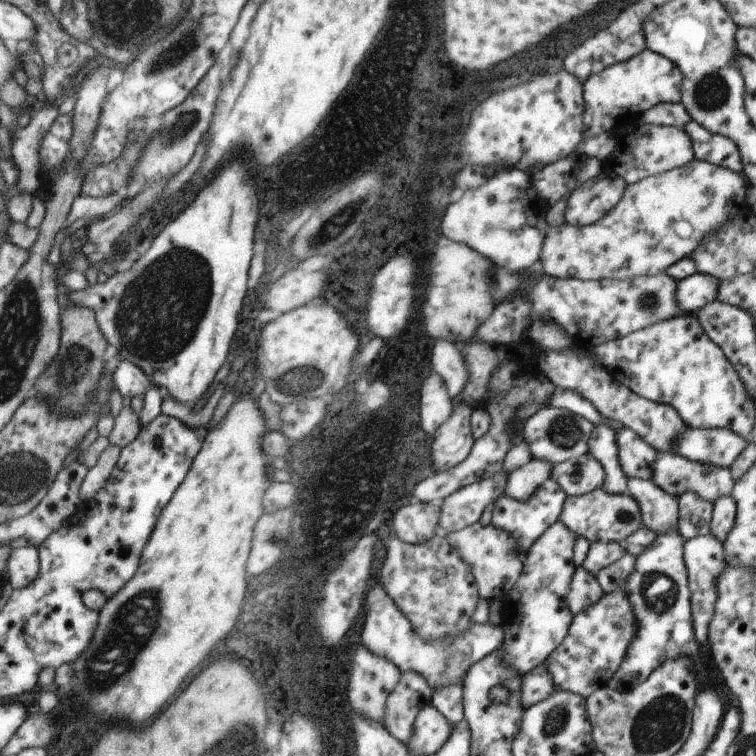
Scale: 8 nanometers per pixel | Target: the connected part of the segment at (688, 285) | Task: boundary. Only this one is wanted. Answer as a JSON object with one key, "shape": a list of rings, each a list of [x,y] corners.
{"shape":[[[691,274],[677,282],[675,286],[675,304],[683,310],[685,316],[695,314],[701,306],[715,302],[719,280],[707,274]]]}

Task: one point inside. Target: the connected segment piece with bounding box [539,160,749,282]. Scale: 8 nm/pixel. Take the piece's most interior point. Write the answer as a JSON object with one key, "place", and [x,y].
{"place":[659,220]}

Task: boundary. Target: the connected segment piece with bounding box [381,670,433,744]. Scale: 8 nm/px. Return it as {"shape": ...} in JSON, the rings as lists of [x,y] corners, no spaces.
{"shape":[[[403,672],[399,676],[399,684],[395,684],[395,688],[387,694],[387,704],[385,704],[385,712],[381,718],[381,726],[401,744],[405,744],[405,740],[411,736],[411,728],[413,728],[413,720],[417,716],[417,712],[425,706],[431,704],[431,694],[433,690],[427,686],[425,678],[415,674],[415,672]]]}

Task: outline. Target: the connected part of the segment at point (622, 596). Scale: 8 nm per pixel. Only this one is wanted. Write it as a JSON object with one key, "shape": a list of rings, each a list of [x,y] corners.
{"shape":[[[625,584],[611,592],[603,592],[595,604],[589,604],[583,612],[573,614],[571,628],[567,628],[563,644],[559,644],[545,662],[545,670],[555,682],[555,690],[571,692],[587,700],[587,696],[591,696],[597,688],[609,686],[611,676],[615,676],[623,662],[621,656],[627,654],[627,644],[635,640],[635,614],[631,612],[631,602],[623,590]]]}

